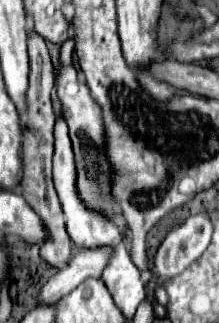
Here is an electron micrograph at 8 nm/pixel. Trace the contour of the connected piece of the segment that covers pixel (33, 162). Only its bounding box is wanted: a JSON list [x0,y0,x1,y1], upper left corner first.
[20,33,70,269]

